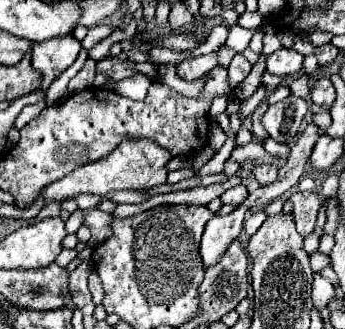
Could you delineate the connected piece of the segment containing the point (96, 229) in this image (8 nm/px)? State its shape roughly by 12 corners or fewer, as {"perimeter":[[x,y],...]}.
{"perimeter":[[86,209],[84,223],[92,229],[88,247],[112,237],[112,213]]}

